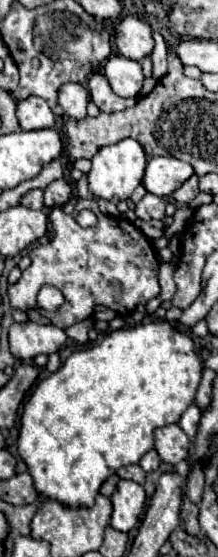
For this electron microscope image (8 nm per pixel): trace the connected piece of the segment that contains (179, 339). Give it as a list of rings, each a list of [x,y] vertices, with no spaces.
[[[150,321],[146,325],[136,325],[136,327],[130,327],[130,329],[120,329],[120,331],[112,331],[102,343],[86,349],[86,351],[76,351],[72,353],[64,363],[62,367],[52,373],[50,377],[42,379],[38,383],[38,387],[34,389],[34,393],[30,395],[30,399],[26,401],[24,409],[22,409],[22,427],[20,427],[20,441],[18,441],[18,455],[22,457],[22,461],[26,463],[28,467],[28,473],[32,475],[34,479],[34,489],[36,493],[40,493],[42,497],[46,499],[54,499],[58,503],[62,503],[64,507],[70,507],[70,509],[80,509],[80,507],[92,507],[94,505],[94,497],[100,489],[100,485],[110,477],[114,475],[120,467],[126,467],[126,465],[132,465],[132,463],[138,463],[140,457],[154,449],[154,429],[158,427],[164,427],[164,425],[170,425],[170,423],[176,423],[180,419],[180,415],[186,411],[186,407],[190,407],[190,403],[194,403],[194,395],[196,395],[196,389],[200,385],[200,379],[202,379],[202,361],[198,357],[198,349],[194,345],[194,341],[184,335],[184,333],[178,333],[168,321]]]

